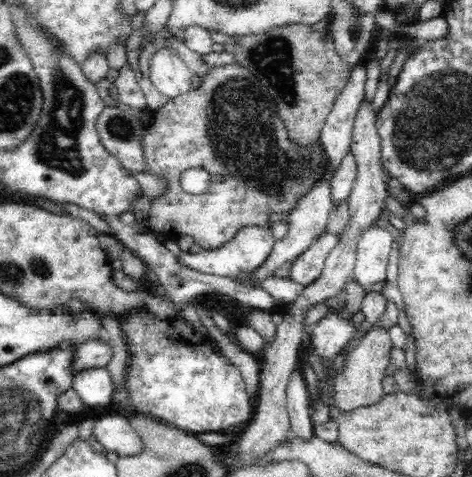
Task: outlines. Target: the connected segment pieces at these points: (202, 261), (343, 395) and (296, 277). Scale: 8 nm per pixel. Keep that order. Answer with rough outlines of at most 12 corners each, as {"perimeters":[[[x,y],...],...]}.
{"perimeters":[[[244,226],[214,251],[182,253],[204,274],[231,278],[256,270],[276,239],[268,226]],[[372,324],[335,378],[342,413],[384,396],[393,344]],[[325,232],[290,262],[289,278],[304,286],[323,271],[336,235]]]}

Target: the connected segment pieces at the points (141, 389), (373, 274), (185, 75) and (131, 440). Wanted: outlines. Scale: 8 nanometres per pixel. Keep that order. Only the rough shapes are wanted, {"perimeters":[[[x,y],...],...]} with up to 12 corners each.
{"perimeters":[[[184,320],[120,321],[135,410],[188,433],[247,423],[238,368]],[[374,224],[357,242],[352,278],[385,280],[393,236]],[[167,46],[154,52],[148,77],[169,99],[192,89],[194,74]],[[115,412],[93,429],[96,440],[120,457],[141,449],[128,419]]]}

